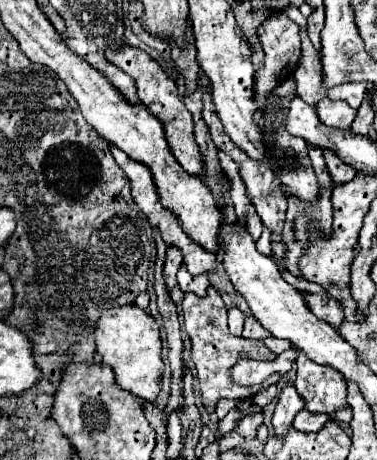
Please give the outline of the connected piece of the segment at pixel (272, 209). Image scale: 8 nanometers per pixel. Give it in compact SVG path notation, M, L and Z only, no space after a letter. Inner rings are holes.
M205 93L205 95L203 95L203 109L205 109L205 121L207 121L207 127L209 127L209 131L211 131L211 137L213 137L215 145L217 145L219 149L223 149L223 151L237 163L237 167L239 167L239 171L241 171L241 177L243 177L243 181L245 181L245 185L247 185L247 195L249 195L249 199L253 201L253 205L255 205L255 209L257 209L257 215L261 217L261 221L263 221L267 227L271 227L271 229L275 231L275 233L273 233L273 253L275 253L275 257L279 259L279 265L285 267L285 263L283 263L285 245L281 243L281 229L283 229L283 221L285 221L287 199L285 199L283 189L281 189L283 185L279 183L279 179L277 179L277 175L271 171L271 167L261 165L261 163L255 163L253 159L249 159L249 157L229 139L229 135L223 131L223 125L219 123L219 117L215 115L215 111L213 111L211 107L213 107L211 95Z

